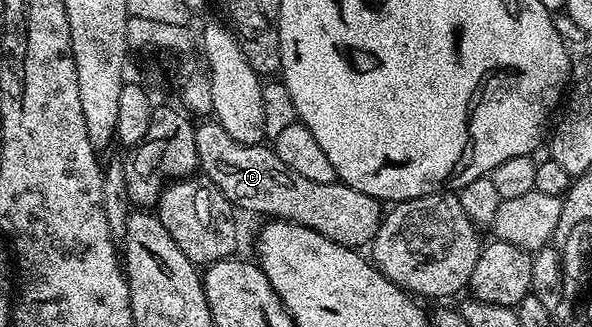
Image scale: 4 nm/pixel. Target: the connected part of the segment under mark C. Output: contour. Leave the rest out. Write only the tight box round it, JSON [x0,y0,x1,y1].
[195,119,382,249]

